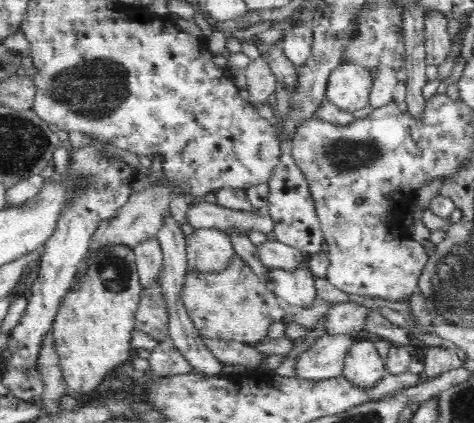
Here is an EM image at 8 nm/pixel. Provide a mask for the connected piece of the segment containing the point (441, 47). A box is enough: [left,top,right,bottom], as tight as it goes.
[425,11,453,67]

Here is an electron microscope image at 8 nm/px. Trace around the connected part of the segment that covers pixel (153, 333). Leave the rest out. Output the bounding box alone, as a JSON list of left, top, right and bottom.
[135,277,170,342]

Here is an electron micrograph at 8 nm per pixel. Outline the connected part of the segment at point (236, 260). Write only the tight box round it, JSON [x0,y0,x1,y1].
[178,252,287,344]

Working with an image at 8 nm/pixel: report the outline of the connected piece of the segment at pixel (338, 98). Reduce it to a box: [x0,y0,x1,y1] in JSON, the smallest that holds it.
[326,64,372,112]

